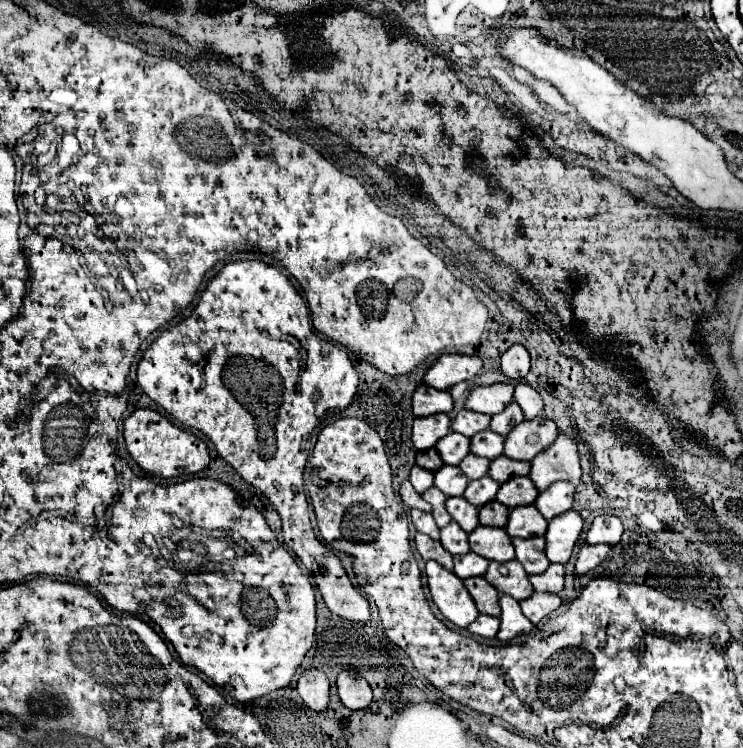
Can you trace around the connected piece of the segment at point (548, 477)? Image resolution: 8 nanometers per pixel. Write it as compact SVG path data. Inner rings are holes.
M560 434L548 450L540 452L536 460L532 460L530 478L540 492L544 492L544 488L548 488L558 480L578 484L580 476L582 470L580 470L576 444L564 434Z

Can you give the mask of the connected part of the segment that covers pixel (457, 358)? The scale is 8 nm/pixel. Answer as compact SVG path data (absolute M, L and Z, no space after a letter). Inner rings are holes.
M442 354L438 362L426 372L424 382L438 390L450 390L458 382L472 380L480 370L482 370L482 358L478 356Z

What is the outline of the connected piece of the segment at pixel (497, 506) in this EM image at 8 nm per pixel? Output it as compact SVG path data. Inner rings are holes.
M492 500L480 508L480 524L482 526L502 526L508 522L508 508L498 500Z

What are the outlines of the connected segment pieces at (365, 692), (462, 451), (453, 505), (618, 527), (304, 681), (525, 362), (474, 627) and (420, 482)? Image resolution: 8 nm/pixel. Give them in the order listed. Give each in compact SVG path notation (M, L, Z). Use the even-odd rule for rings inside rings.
M342 672L338 676L338 696L342 704L350 710L362 710L368 708L372 702L372 688L364 678L354 678L348 672Z
M450 432L446 434L438 444L436 450L440 454L440 458L444 460L444 464L460 464L460 460L464 460L464 456L470 454L470 440L462 434Z
M448 498L446 510L464 532L472 532L478 526L478 508L472 506L466 498Z
M604 514L604 516L598 516L590 530L588 530L588 538L586 542L588 544L608 544L608 546L616 546L620 542L624 534L624 526L620 522L620 518L616 516L610 516L610 514Z
M306 670L298 678L296 690L304 704L314 712L324 712L330 698L330 684L328 678L320 670Z
M514 344L508 352L502 354L502 364L500 364L504 376L514 378L514 380L522 380L526 378L526 374L530 372L530 354L524 346Z
M480 614L480 616L468 626L468 630L470 630L472 634L476 634L476 636L482 636L482 638L496 638L498 626L500 626L500 620L498 620L498 618Z
M414 466L412 474L410 474L410 482L412 482L414 490L422 494L422 492L426 492L434 484L434 474L424 470L424 468L420 468L420 466Z

